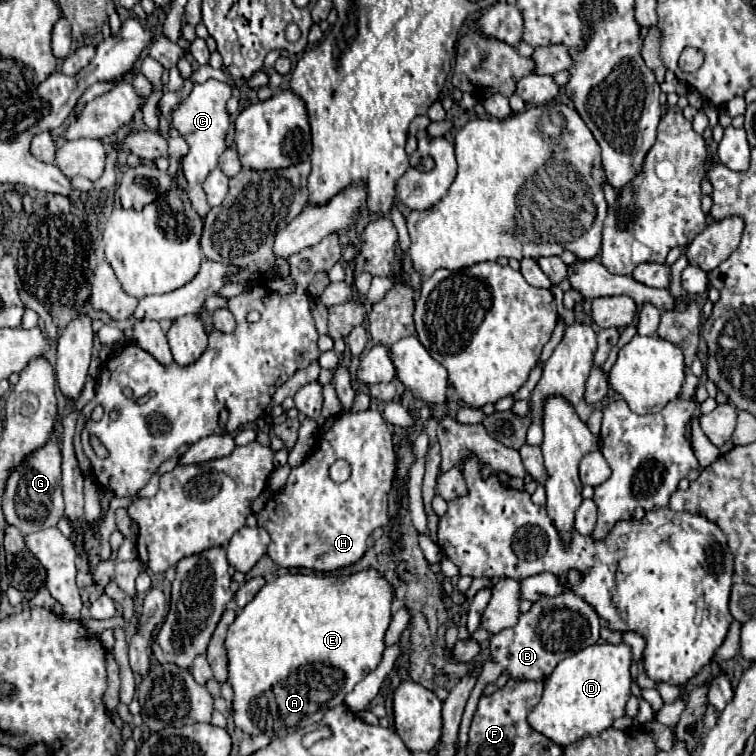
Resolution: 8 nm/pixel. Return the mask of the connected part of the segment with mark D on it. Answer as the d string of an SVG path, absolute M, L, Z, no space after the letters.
M625 642L593 644L565 658L551 672L541 702L527 716L529 724L561 746L601 734L613 720L625 716L625 704L631 696L631 660L631 646Z

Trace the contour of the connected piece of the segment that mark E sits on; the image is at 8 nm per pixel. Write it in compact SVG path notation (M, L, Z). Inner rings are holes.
M363 570L351 576L333 576L333 574L285 574L265 584L257 596L237 614L235 622L227 630L225 650L229 664L229 684L233 688L233 722L239 730L251 736L263 734L259 722L251 718L251 702L259 694L267 694L271 686L279 686L283 678L291 678L299 666L311 666L307 662L323 662L323 666L335 666L343 670L343 690L353 690L363 676L377 668L381 662L385 644L383 636L391 622L391 586L379 578L377 570Z

